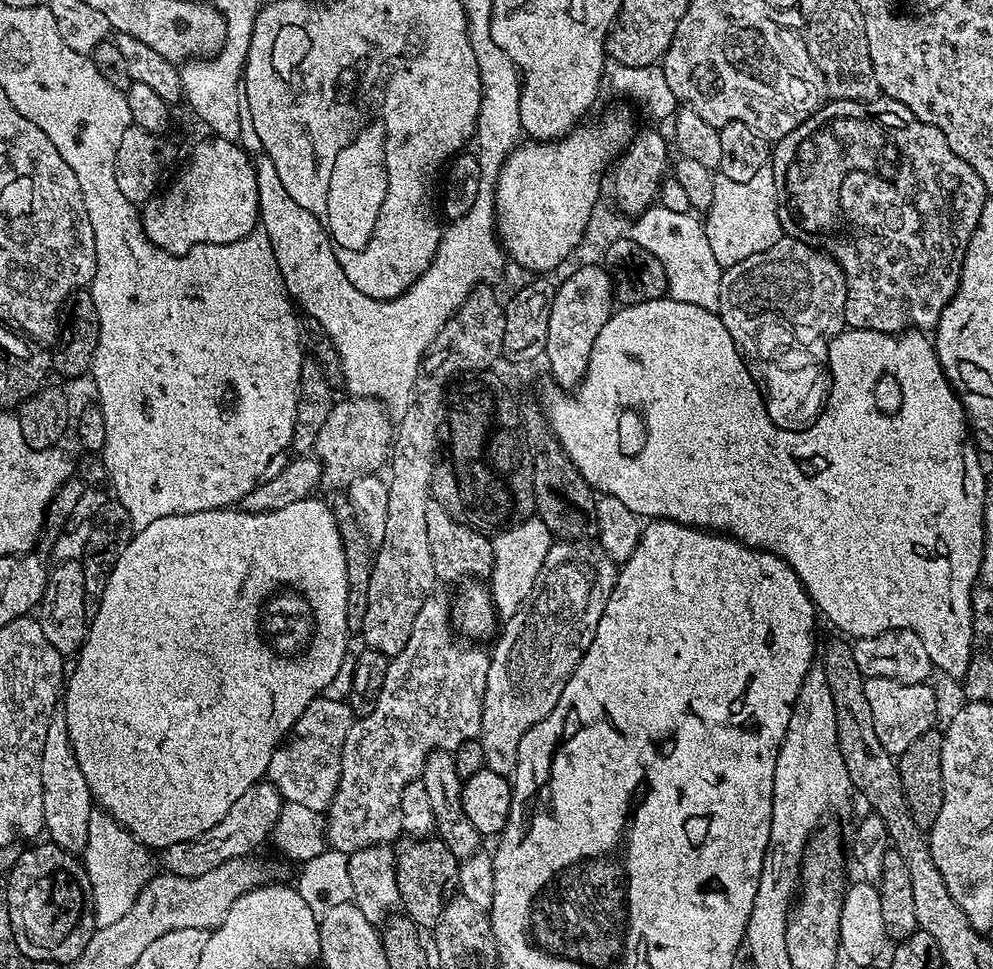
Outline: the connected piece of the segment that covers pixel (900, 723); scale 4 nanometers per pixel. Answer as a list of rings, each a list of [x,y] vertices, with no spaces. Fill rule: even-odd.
[[[867,677],[864,682],[866,690],[866,702],[870,702],[870,710],[874,717],[874,734],[878,734],[878,739],[882,741],[882,746],[894,758],[898,758],[906,750],[906,746],[911,746],[921,734],[926,734],[936,723],[936,692],[931,688],[931,683],[907,684],[898,682],[894,678],[874,678]]]

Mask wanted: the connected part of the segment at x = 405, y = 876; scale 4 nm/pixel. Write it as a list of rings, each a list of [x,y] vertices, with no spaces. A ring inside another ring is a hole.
[[[404,838],[395,845],[394,851],[403,915],[410,917],[421,930],[435,929],[446,903],[444,891],[458,885],[460,861],[438,838]]]

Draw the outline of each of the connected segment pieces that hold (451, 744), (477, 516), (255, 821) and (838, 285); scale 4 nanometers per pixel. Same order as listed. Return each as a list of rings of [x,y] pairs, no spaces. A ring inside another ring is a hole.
[[[433,594],[422,602],[422,610],[418,610],[418,618],[414,618],[414,630],[410,630],[410,639],[406,641],[406,650],[402,650],[388,661],[386,670],[386,682],[382,682],[382,694],[378,694],[378,702],[370,714],[353,719],[350,726],[350,734],[346,734],[346,746],[342,750],[342,770],[338,790],[334,794],[332,804],[326,813],[326,840],[337,852],[357,852],[359,848],[370,848],[373,844],[391,845],[401,839],[404,832],[402,824],[401,801],[402,792],[408,783],[418,780],[424,773],[426,758],[437,750],[441,752],[455,753],[458,746],[462,746],[466,740],[475,740],[479,737],[482,726],[482,710],[484,709],[484,695],[486,694],[486,674],[490,674],[491,655],[479,648],[479,643],[465,642],[463,639],[456,640],[457,633],[454,631],[453,605],[450,600],[439,594]]]
[[[489,287],[489,295],[496,300],[496,307],[500,310],[500,318],[503,321],[501,328],[500,349],[496,356],[491,357],[488,364],[475,363],[464,369],[456,369],[452,375],[445,377],[440,384],[440,400],[436,407],[438,415],[436,425],[436,437],[433,437],[432,468],[428,476],[428,484],[425,485],[428,506],[442,506],[444,500],[440,500],[440,492],[436,492],[436,472],[440,468],[448,468],[452,472],[452,480],[456,480],[456,496],[460,496],[460,516],[456,521],[460,524],[468,524],[475,532],[485,534],[497,534],[505,528],[516,527],[524,520],[534,516],[540,518],[556,538],[580,538],[584,532],[593,527],[594,513],[596,510],[596,496],[594,490],[578,474],[574,462],[564,450],[562,450],[556,435],[552,433],[552,427],[548,425],[548,417],[541,405],[531,404],[528,386],[532,385],[534,376],[529,367],[522,363],[509,363],[512,356],[506,355],[508,319],[511,319],[511,308],[519,297],[509,288]],[[452,412],[484,412],[484,436],[480,436],[480,448],[456,448],[452,444],[452,428],[460,432],[460,424],[452,420]]]
[[[261,782],[250,786],[234,806],[230,806],[230,814],[218,822],[206,834],[202,834],[197,840],[178,842],[174,846],[163,849],[159,853],[158,860],[164,863],[164,872],[173,872],[176,876],[194,878],[206,874],[206,870],[214,870],[222,866],[222,862],[232,860],[236,856],[248,856],[267,836],[275,833],[280,820],[280,811],[283,810],[286,801],[280,797],[280,791],[273,784]]]
[[[781,235],[780,240],[774,242],[774,246],[762,250],[762,254],[750,254],[750,258],[721,271],[718,315],[726,330],[730,330],[730,338],[734,338],[736,347],[745,357],[772,356],[779,348],[816,344],[819,340],[827,341],[845,331],[846,282],[842,278],[831,280],[820,272],[808,272],[811,268],[822,267],[823,259],[825,257],[818,254],[811,244]]]

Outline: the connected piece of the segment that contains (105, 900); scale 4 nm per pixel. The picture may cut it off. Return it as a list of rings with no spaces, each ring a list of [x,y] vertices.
[[[94,810],[89,818],[89,833],[82,851],[82,863],[90,878],[94,918],[99,926],[118,922],[138,898],[154,875],[154,856],[139,840],[124,829],[109,812]]]

